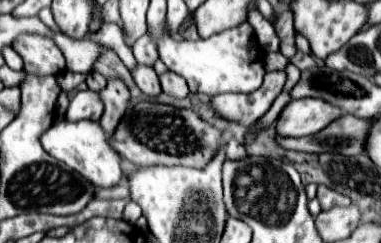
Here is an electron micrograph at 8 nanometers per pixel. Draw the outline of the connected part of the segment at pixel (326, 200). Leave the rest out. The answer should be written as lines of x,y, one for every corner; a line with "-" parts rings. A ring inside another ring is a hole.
319,185
319,189
317,189
317,199
319,199
319,203
321,203
323,209
331,209
331,207
335,207
335,205
349,205
349,203
351,203
345,195
341,195
341,193
325,187
325,185

